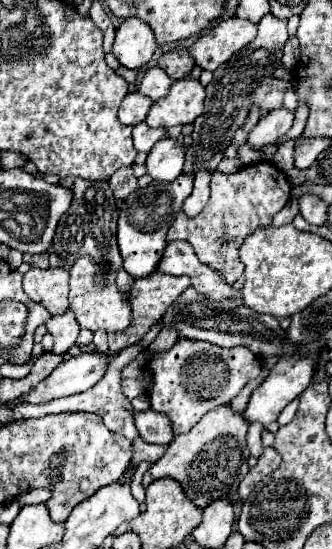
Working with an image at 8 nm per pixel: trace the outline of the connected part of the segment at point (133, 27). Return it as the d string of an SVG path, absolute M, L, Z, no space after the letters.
M132 17L132 19L126 19L116 29L112 53L124 67L138 69L138 67L146 65L150 61L154 49L156 49L156 39L154 39L154 33L148 23Z

